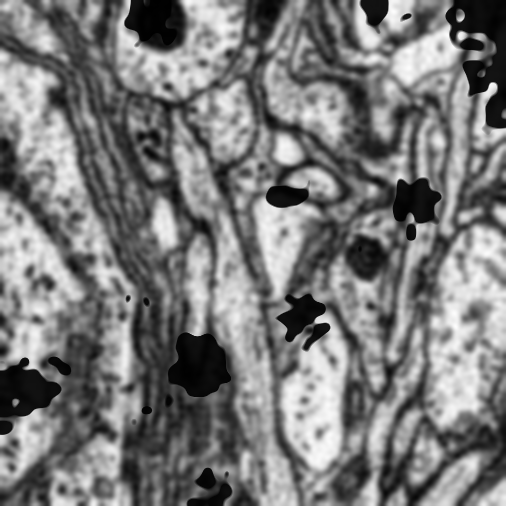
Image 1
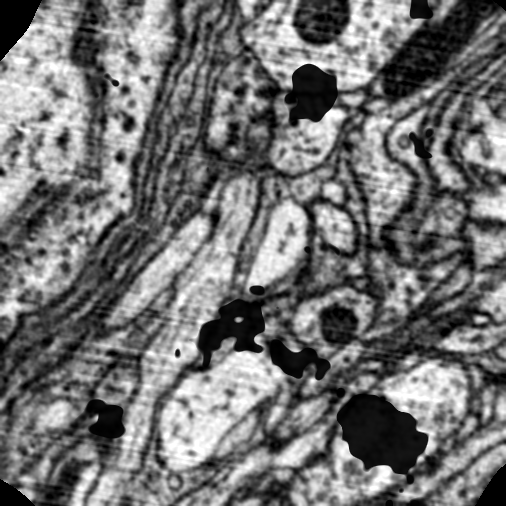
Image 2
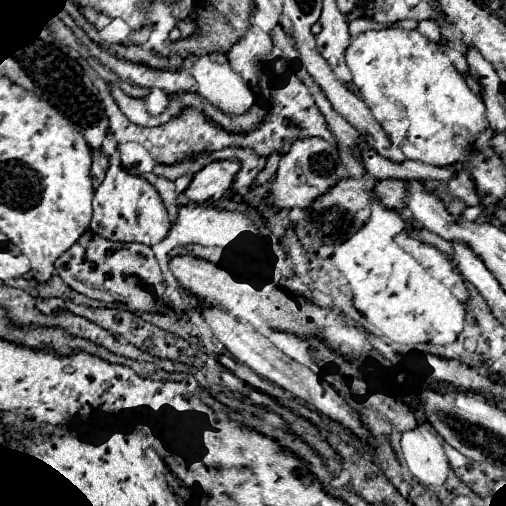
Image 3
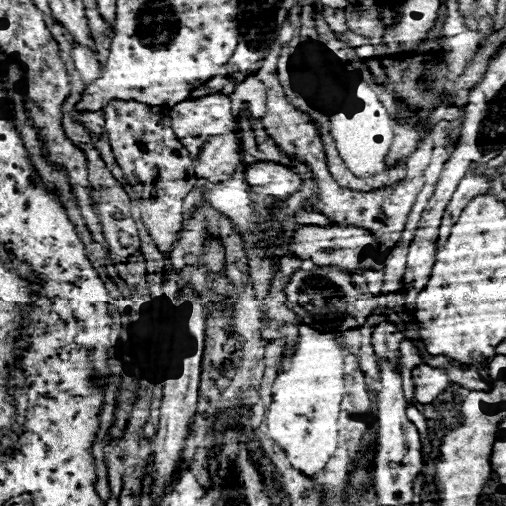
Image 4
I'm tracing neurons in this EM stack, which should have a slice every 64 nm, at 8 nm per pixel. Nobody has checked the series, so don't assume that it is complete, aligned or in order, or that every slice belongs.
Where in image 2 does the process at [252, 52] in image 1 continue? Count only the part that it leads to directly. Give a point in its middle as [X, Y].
[359, 98]

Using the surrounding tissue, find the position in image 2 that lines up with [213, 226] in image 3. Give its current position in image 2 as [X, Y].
[280, 225]

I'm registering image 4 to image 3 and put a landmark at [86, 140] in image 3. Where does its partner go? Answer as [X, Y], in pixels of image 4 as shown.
[237, 50]

